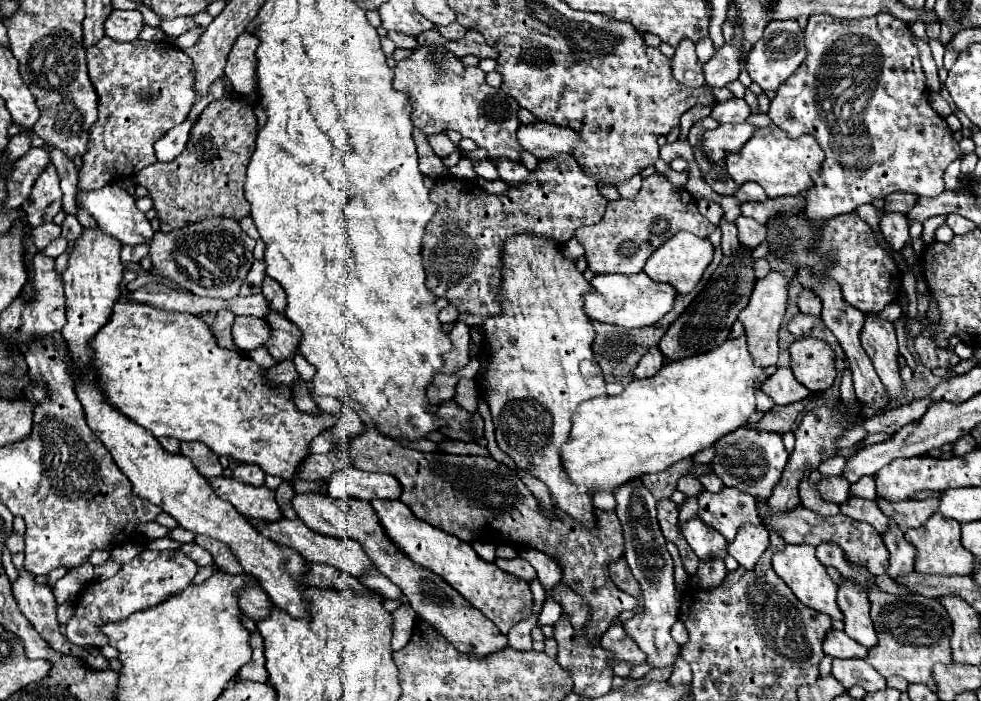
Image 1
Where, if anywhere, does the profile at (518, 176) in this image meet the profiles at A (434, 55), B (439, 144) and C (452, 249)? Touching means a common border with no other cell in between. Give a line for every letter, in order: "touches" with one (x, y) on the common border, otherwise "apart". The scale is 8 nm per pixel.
A: touches (508, 159)
B: apart
C: touches (522, 184)

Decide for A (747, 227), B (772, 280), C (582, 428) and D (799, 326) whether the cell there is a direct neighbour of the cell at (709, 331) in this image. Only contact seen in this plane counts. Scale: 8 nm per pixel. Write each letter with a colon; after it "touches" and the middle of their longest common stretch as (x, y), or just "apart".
A: touches (746, 245)
B: touches (748, 300)
C: touches (700, 353)
D: apart

